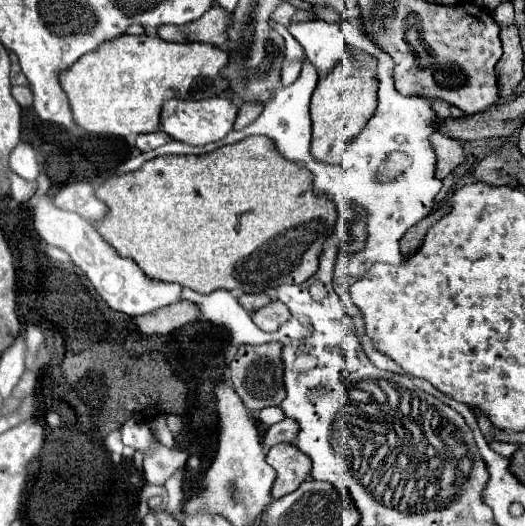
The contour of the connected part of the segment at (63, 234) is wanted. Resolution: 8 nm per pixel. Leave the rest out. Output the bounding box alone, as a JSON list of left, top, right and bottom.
[28,191,182,317]

